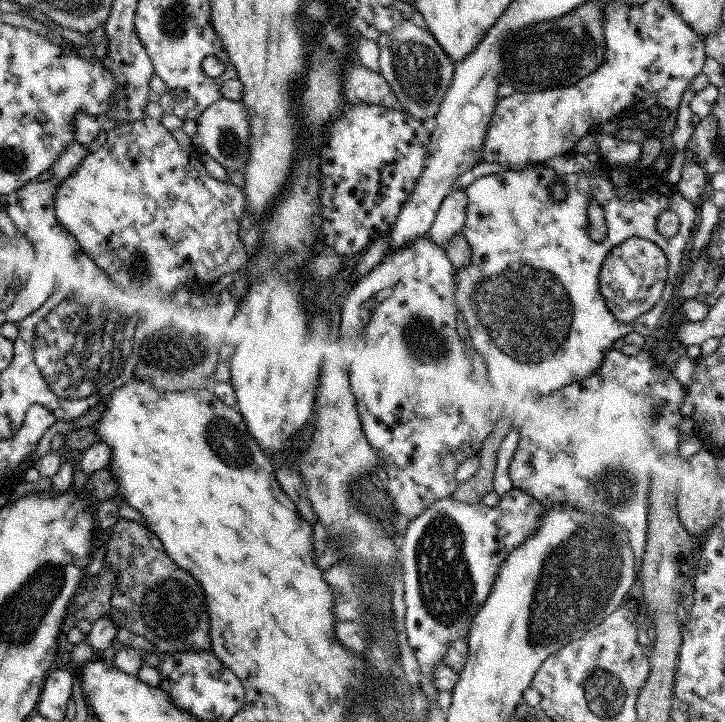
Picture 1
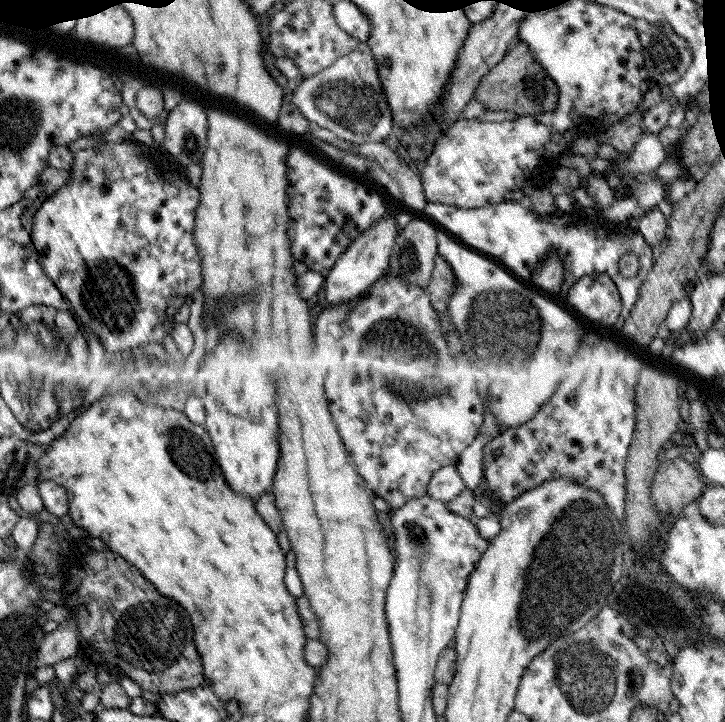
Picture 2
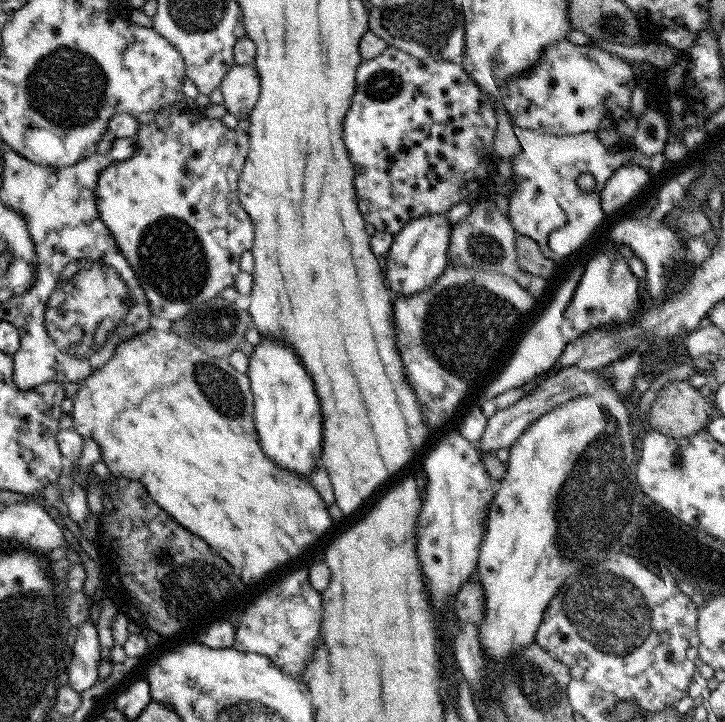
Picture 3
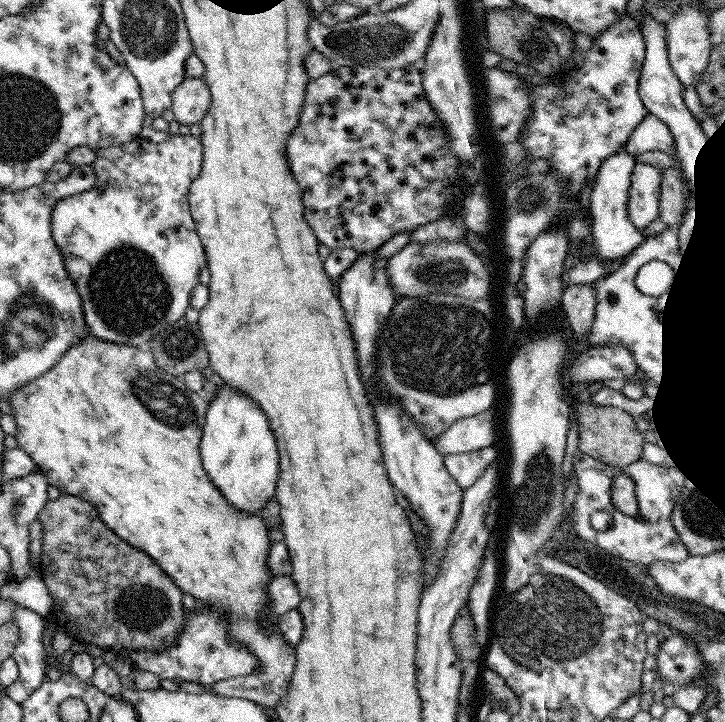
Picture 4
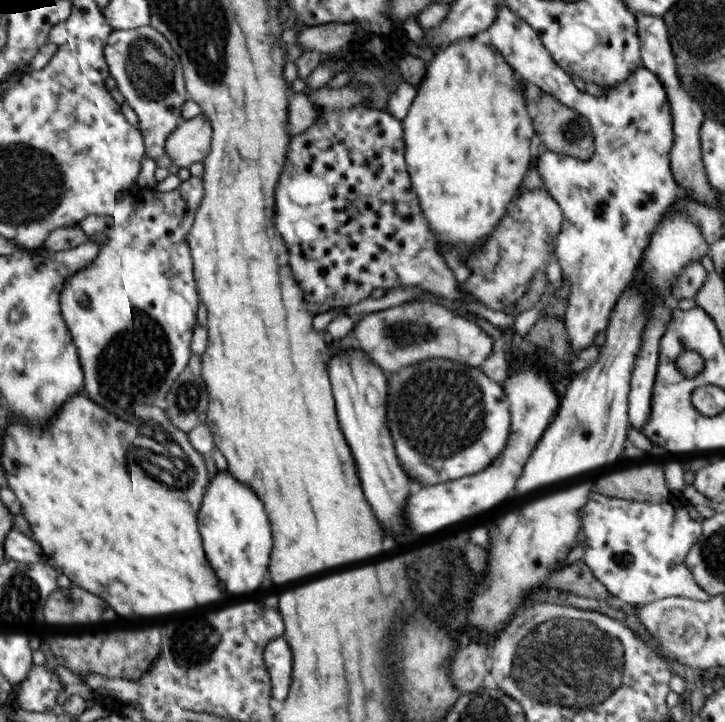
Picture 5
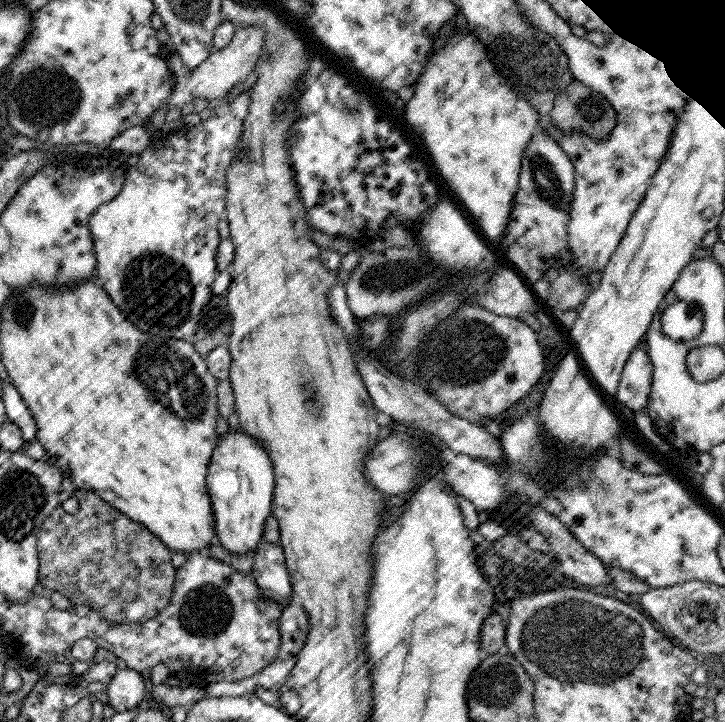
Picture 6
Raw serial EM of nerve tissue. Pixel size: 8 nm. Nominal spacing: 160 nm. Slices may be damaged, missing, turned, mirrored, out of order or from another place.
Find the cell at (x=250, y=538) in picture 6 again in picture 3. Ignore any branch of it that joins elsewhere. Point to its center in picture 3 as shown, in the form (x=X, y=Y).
(x=287, y=407)

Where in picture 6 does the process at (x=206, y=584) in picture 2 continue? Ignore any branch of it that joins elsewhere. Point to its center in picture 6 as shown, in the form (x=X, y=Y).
(x=135, y=418)

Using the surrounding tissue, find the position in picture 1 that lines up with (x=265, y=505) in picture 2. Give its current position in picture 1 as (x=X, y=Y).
(x=285, y=482)

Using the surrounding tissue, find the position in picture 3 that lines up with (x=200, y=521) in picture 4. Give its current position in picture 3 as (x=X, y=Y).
(x=248, y=504)

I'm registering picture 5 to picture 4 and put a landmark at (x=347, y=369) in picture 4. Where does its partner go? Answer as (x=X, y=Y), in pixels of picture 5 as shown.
(x=339, y=430)

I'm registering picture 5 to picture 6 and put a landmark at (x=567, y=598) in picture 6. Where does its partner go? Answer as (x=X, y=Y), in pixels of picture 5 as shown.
(x=548, y=620)

